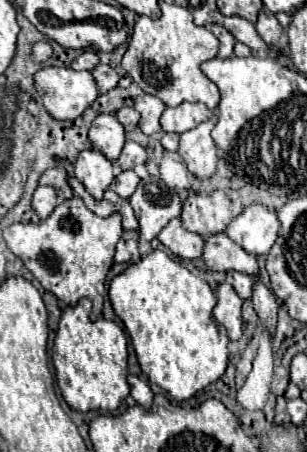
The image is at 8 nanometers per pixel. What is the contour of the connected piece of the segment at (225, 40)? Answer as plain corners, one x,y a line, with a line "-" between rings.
210,25
208,27
214,35
216,35
216,39
220,41
220,51
218,51
218,57
230,57
232,55
232,49
234,49
234,43
236,43
236,39
224,29
224,27
220,27
220,25

